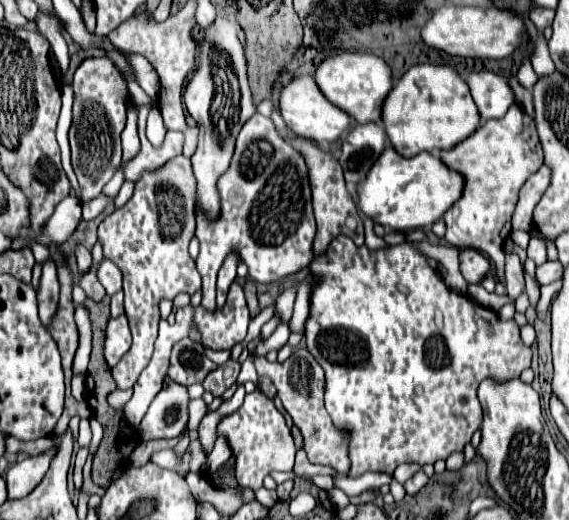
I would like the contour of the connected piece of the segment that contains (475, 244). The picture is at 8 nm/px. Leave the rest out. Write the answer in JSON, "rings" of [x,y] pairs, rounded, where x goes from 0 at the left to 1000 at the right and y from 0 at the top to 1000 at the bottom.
{"rings":[[[902,200],[884,227],[856,231],[842,250],[835,250],[835,258],[828,258],[828,265],[817,265],[793,288],[779,288],[772,304],[786,323],[814,335],[817,342],[807,388],[779,412],[786,435],[782,462],[803,477],[845,481],[866,504],[873,542],[888,546],[884,465],[898,446],[909,369],[954,315],[954,288],[937,227]]]}

